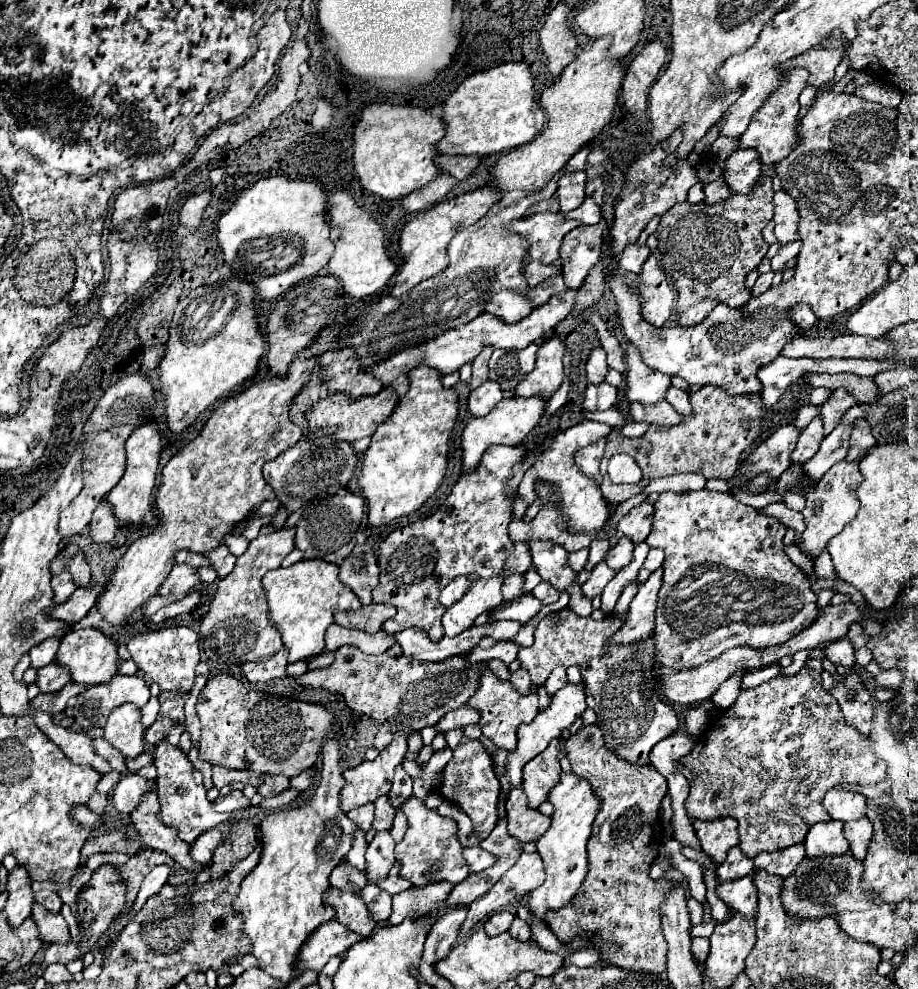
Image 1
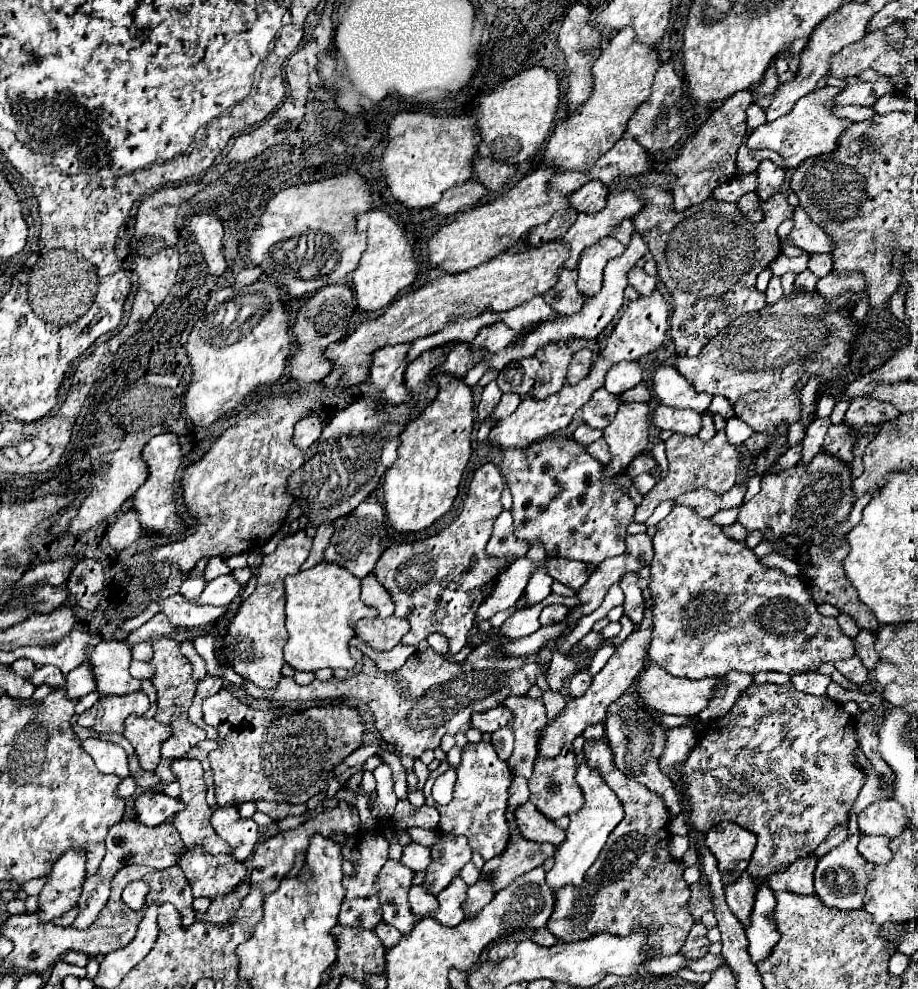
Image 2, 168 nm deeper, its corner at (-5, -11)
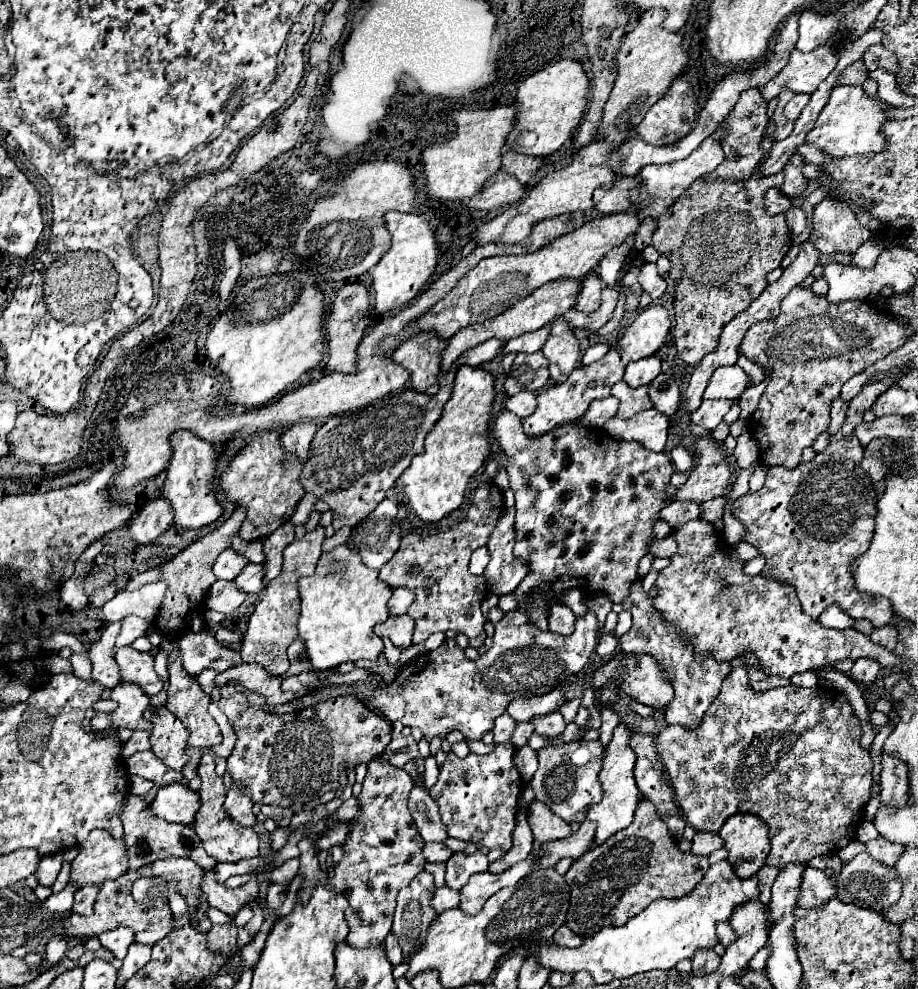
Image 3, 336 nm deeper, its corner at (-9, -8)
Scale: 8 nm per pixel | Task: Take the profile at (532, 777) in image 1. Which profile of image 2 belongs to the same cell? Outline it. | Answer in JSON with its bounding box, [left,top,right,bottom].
[529,746,583,820]

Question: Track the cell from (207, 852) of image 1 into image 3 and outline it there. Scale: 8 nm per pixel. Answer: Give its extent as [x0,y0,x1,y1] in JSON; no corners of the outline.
[225,781,257,827]

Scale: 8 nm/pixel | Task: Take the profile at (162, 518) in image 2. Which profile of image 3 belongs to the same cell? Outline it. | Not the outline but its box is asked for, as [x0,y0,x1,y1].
[163,431,225,529]

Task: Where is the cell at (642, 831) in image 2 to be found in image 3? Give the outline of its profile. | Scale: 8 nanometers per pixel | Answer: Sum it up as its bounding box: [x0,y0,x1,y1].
[565,799,709,937]

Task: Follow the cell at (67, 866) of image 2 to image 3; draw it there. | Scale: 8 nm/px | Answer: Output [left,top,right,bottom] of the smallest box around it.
[71,829,127,887]

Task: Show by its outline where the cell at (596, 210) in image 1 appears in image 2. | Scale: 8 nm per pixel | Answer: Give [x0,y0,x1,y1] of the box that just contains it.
[611,220,635,244]

